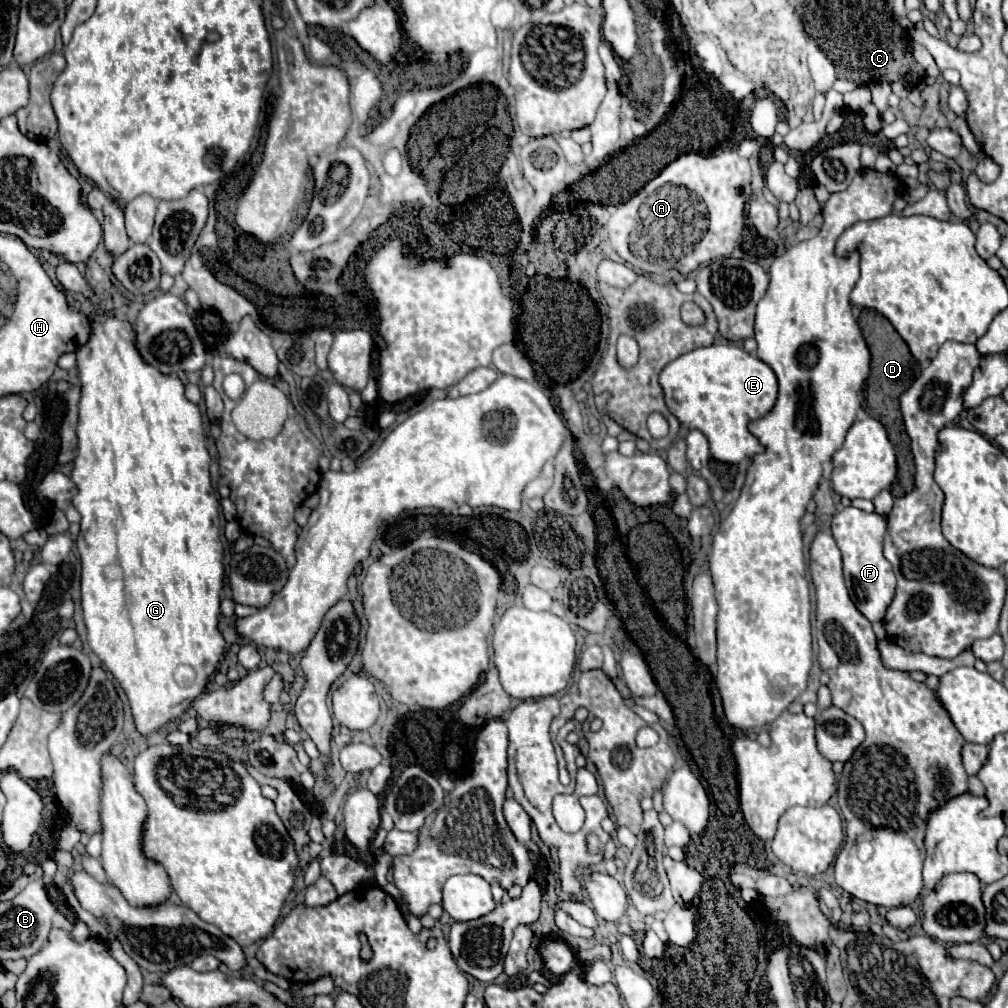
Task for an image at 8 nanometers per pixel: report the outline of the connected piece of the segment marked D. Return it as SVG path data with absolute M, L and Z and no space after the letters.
M862 310L858 318L862 336L870 348L872 354L872 364L870 364L870 378L868 378L868 388L866 388L866 404L868 404L868 414L876 420L880 420L888 432L890 442L894 444L896 450L896 460L898 460L898 484L910 492L914 488L914 458L910 452L910 438L906 436L904 424L902 424L902 414L900 414L900 396L910 388L910 384L918 376L918 362L910 354L906 342L898 336L898 332L892 328L892 324L876 314L874 310Z

